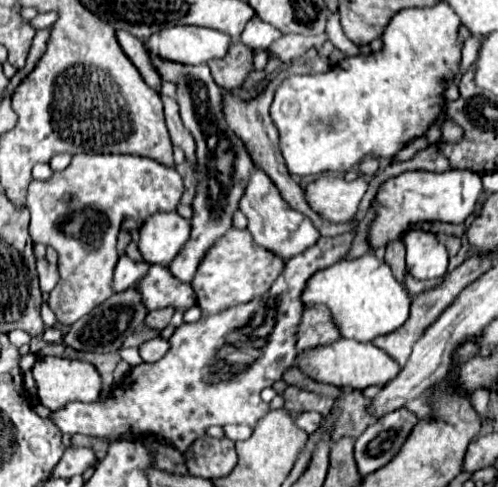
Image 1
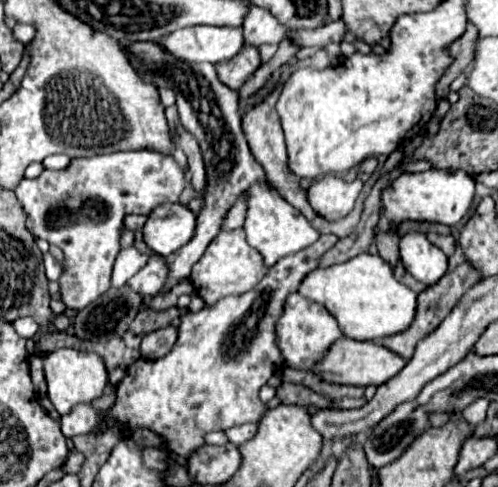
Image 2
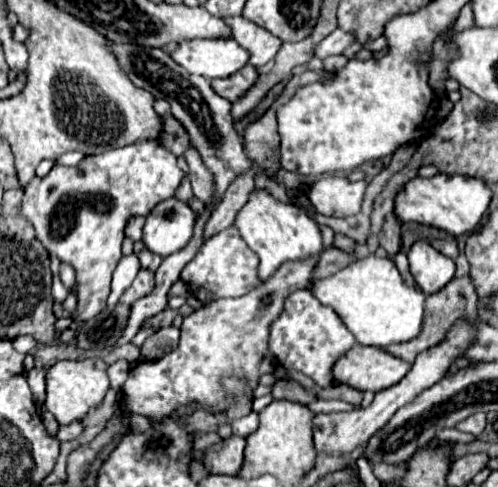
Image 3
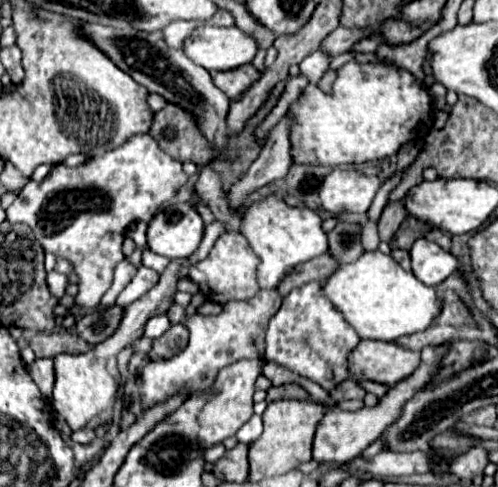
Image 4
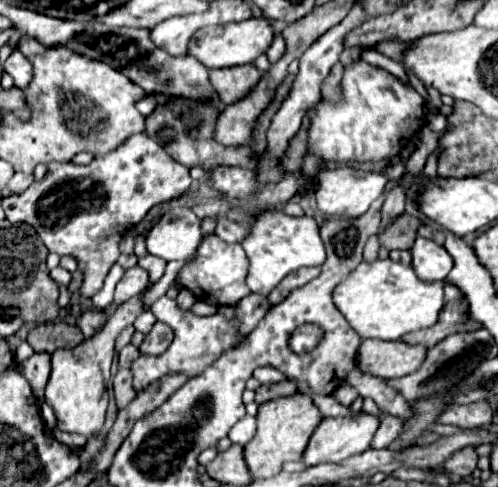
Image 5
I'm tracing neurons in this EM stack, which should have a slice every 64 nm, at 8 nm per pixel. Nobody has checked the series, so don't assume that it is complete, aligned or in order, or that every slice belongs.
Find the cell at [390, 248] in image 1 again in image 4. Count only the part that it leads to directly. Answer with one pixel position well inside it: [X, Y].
[390, 222]

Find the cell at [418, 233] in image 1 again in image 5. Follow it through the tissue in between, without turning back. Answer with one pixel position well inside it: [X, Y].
[433, 265]

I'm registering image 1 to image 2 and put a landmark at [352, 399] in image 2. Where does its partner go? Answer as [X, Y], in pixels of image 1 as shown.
[350, 402]

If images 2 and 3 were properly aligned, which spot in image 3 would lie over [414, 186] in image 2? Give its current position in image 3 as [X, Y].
[420, 189]

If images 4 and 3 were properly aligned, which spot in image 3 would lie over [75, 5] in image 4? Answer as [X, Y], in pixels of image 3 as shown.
[77, 8]

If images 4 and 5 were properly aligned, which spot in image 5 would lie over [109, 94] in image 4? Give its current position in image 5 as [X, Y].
[110, 97]

